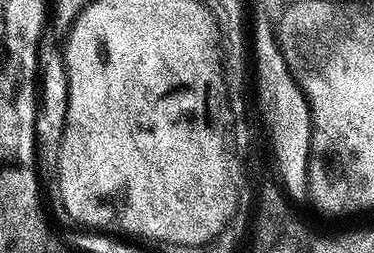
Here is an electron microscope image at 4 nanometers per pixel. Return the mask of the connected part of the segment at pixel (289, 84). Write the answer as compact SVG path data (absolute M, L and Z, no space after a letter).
M261 27L253 28L250 33L252 36L252 49L254 51L254 61L252 67L260 77L260 95L266 91L265 101L268 103L268 115L270 115L270 127L272 127L272 137L276 139L276 153L277 159L273 160L274 168L277 169L281 188L289 202L293 204L306 201L308 196L308 165L309 165L309 151L312 146L312 127L311 117L309 115L309 107L302 95L300 89L296 85L296 81L289 73L289 68L286 67L285 60L282 58L280 46L276 42L275 28L274 27Z

